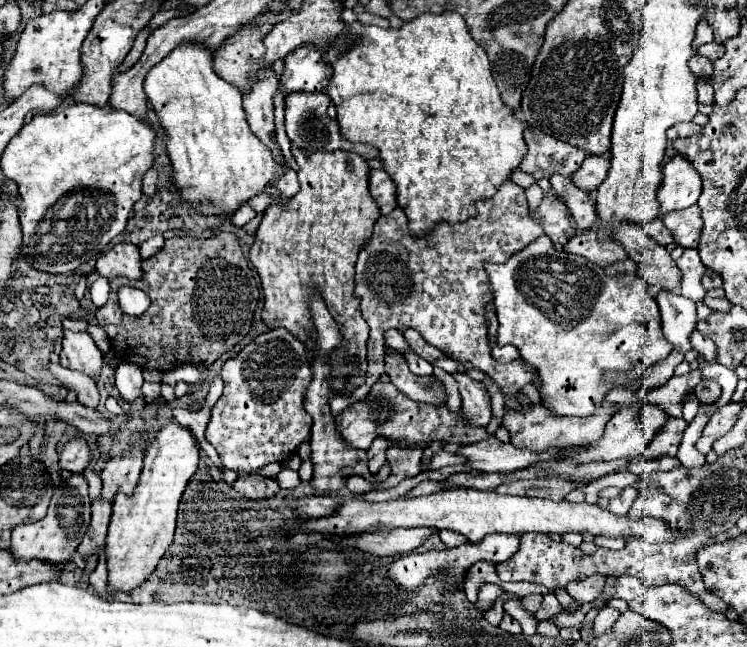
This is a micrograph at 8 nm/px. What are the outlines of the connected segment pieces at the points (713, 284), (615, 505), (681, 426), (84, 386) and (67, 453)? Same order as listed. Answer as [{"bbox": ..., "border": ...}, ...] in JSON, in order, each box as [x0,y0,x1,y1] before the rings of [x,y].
[{"bbox":[702,269,721,290],"border":[[[708,269],[702,278],[702,284],[706,290],[721,288],[721,276]]]},{"bbox":[607,486,637,514],"border":[[[629,486],[617,498],[613,498],[607,508],[611,512],[617,512],[617,514],[627,514],[631,510],[631,506],[633,506],[635,500],[637,500],[637,490],[633,486]]]},{"bbox":[643,418,687,458],"border":[[[669,418],[667,424],[655,434],[653,442],[645,450],[643,458],[661,458],[661,456],[675,456],[683,438],[687,422],[683,418]]]},{"bbox":[49,364,99,408],"border":[[[49,364],[51,374],[71,392],[77,394],[77,402],[87,408],[97,408],[99,404],[99,390],[93,378],[87,378],[81,372],[73,372],[69,368],[63,368],[61,364]]]},{"bbox":[59,436,89,472],"border":[[[73,436],[69,442],[63,444],[59,452],[59,468],[67,472],[83,472],[89,464],[89,446],[83,436]]]}]

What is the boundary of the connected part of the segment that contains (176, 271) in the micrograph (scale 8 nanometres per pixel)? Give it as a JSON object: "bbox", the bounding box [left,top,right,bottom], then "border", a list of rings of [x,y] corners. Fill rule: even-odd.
{"bbox":[97,232,259,370],"border":[[[219,232],[211,238],[169,238],[165,240],[165,246],[151,258],[143,260],[143,278],[141,280],[129,280],[125,276],[109,278],[111,292],[105,306],[97,310],[97,322],[105,328],[113,350],[119,358],[125,362],[133,362],[141,368],[151,370],[171,370],[179,364],[191,362],[191,364],[203,364],[209,368],[223,352],[231,350],[237,342],[241,342],[253,320],[253,312],[259,302],[259,290],[255,284],[253,270],[243,256],[243,250],[239,246],[239,240],[231,232]],[[119,286],[135,286],[149,294],[151,306],[143,316],[127,316],[121,312],[117,304],[117,288]]]}

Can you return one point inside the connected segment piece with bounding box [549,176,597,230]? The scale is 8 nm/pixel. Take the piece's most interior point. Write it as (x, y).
(580, 204)

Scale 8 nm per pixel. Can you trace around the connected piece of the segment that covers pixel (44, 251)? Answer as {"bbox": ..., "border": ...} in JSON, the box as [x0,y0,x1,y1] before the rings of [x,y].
{"bbox":[1,102,157,274],"border":[[[77,102],[73,106],[55,110],[53,114],[35,114],[33,120],[21,128],[21,134],[17,134],[17,138],[13,138],[13,142],[9,142],[9,146],[5,148],[3,158],[1,158],[1,170],[3,170],[5,178],[17,182],[17,186],[19,186],[19,196],[21,196],[19,222],[21,222],[21,230],[23,230],[21,252],[23,252],[25,260],[37,270],[45,270],[45,272],[53,272],[53,274],[67,274],[67,272],[77,270],[83,262],[89,262],[93,256],[101,254],[105,250],[105,246],[117,234],[121,234],[125,230],[129,212],[133,210],[133,204],[141,198],[141,178],[153,166],[153,160],[155,160],[155,140],[157,140],[157,130],[153,128],[153,124],[149,120],[135,118],[125,110],[115,110],[111,106],[95,106],[95,104]]]}

